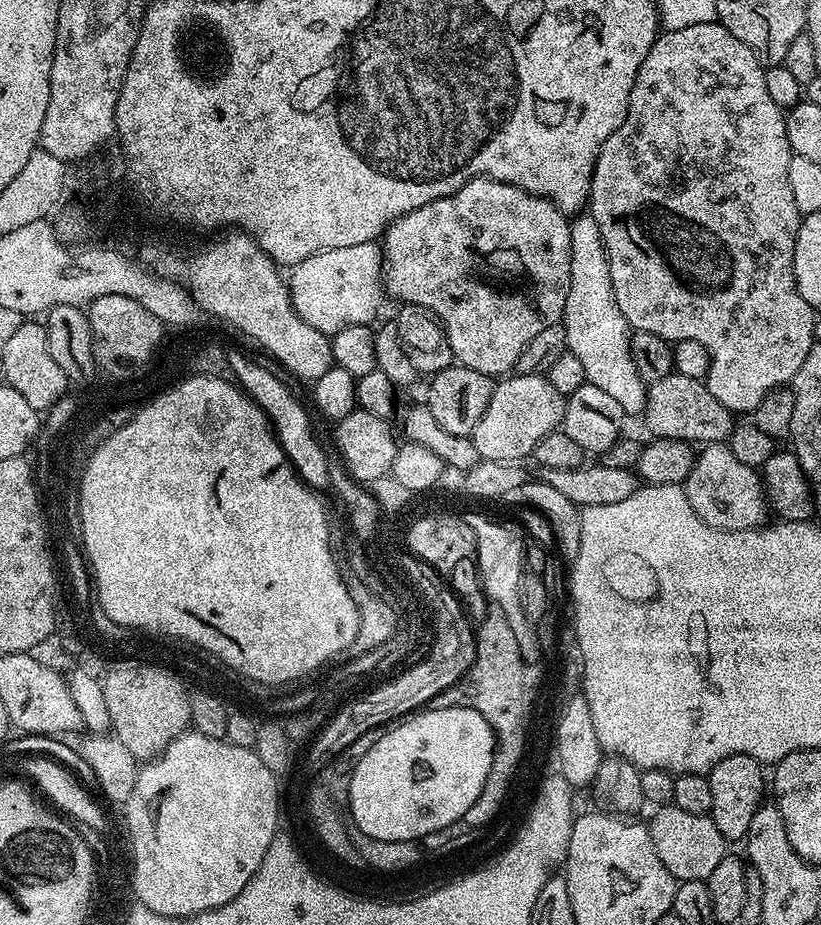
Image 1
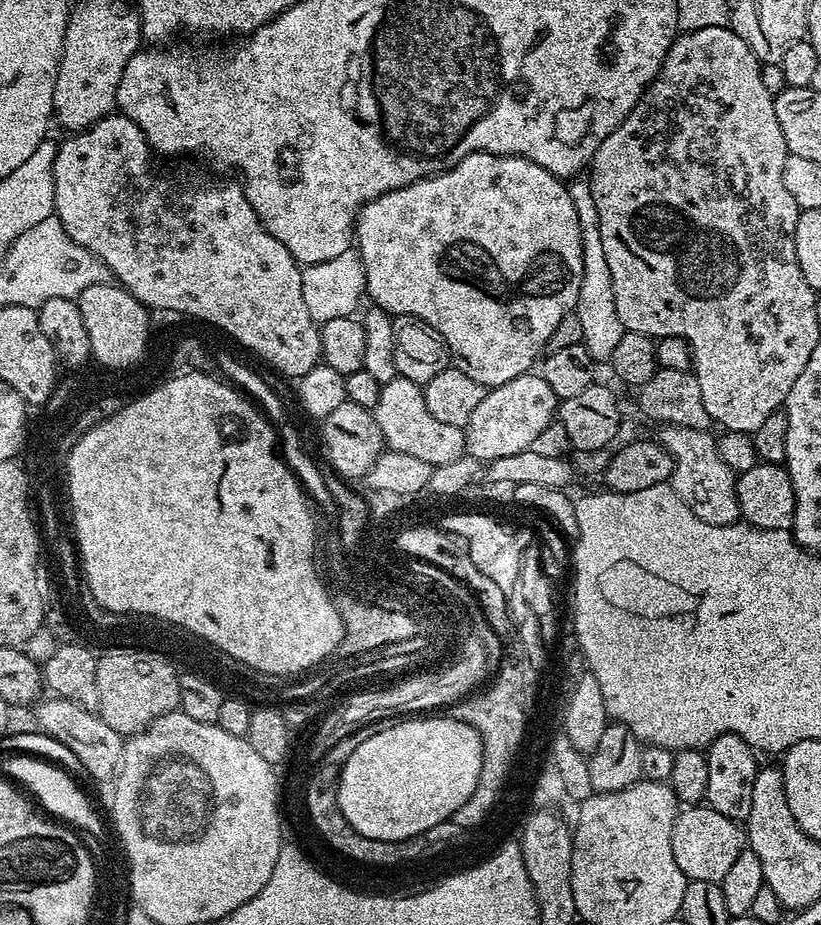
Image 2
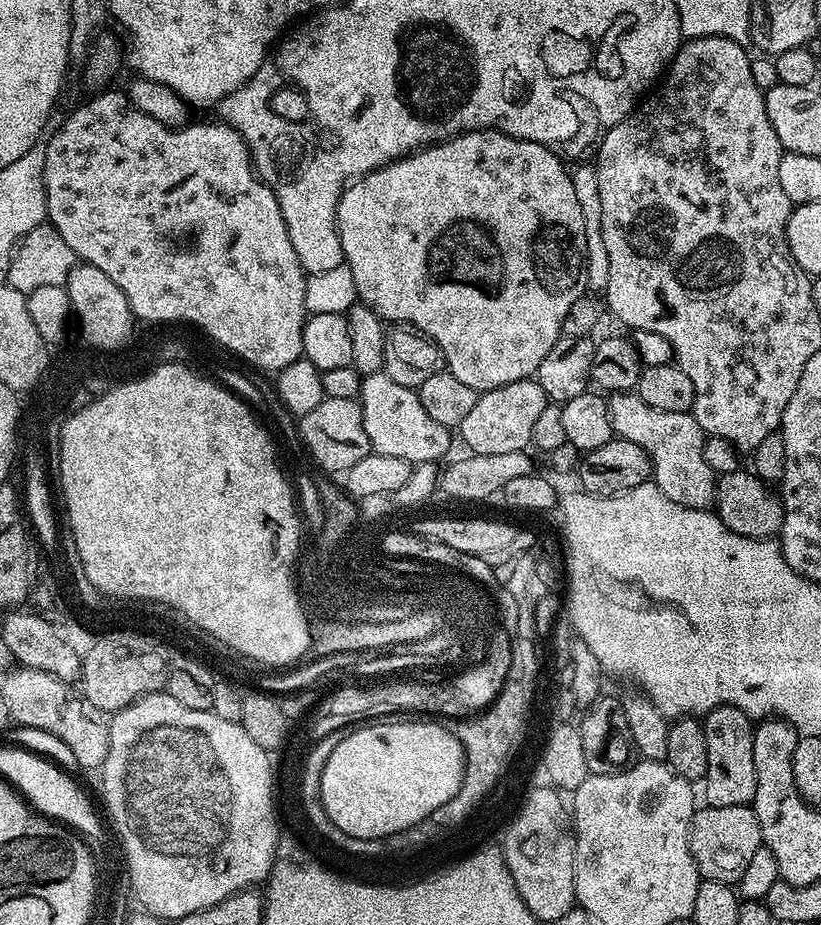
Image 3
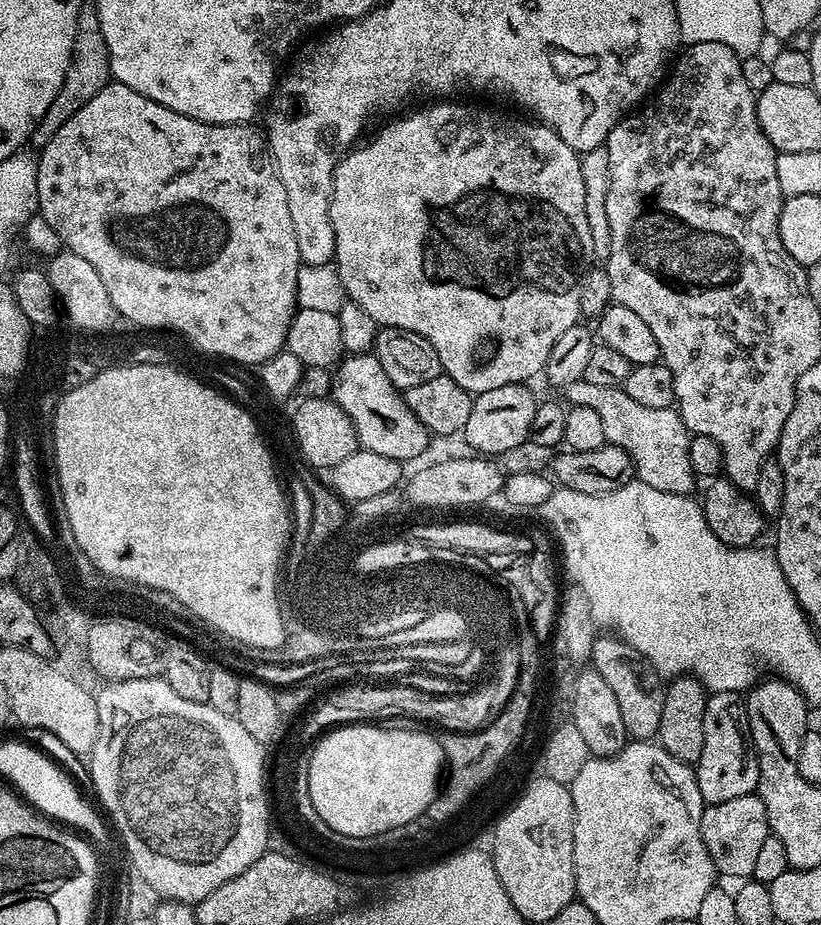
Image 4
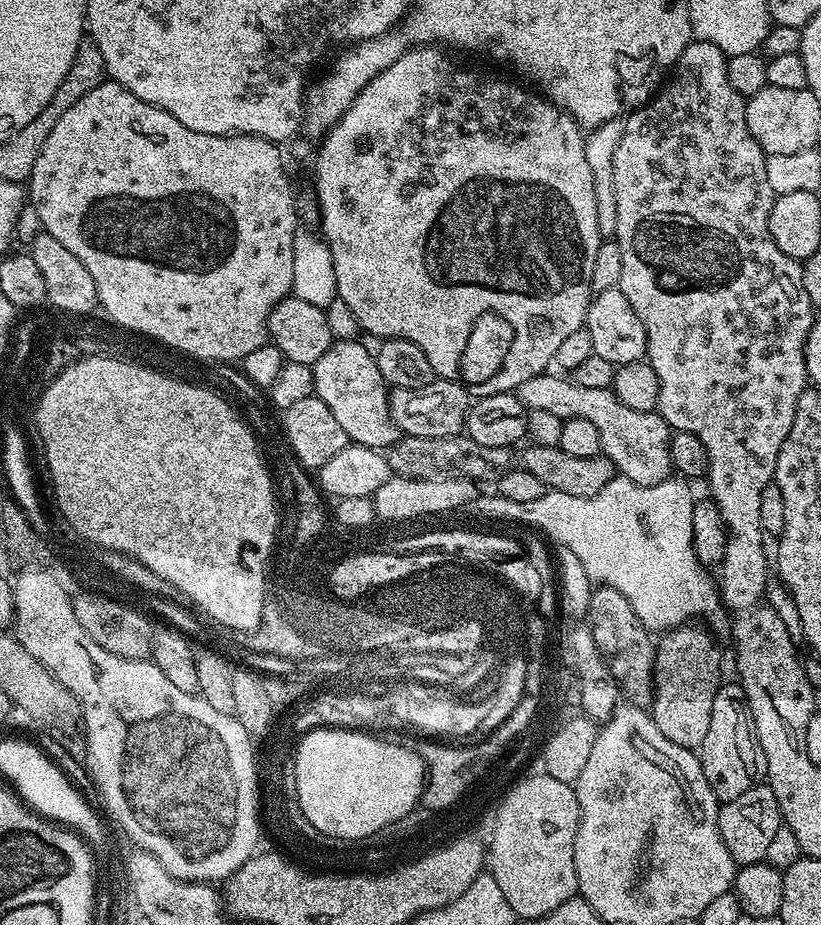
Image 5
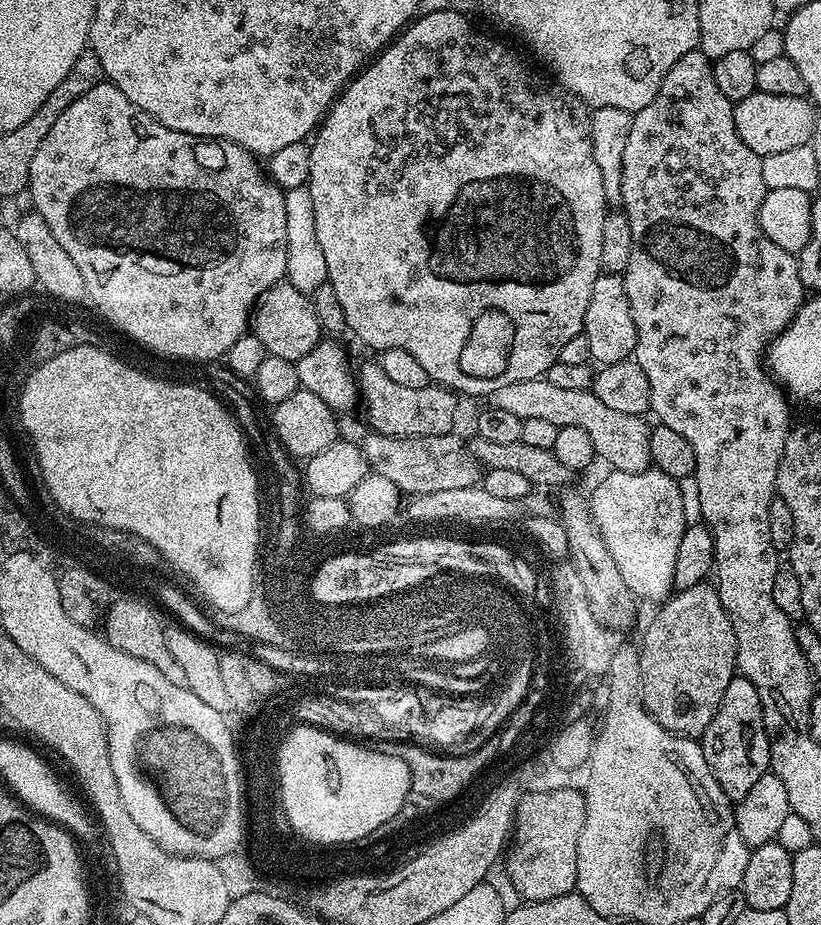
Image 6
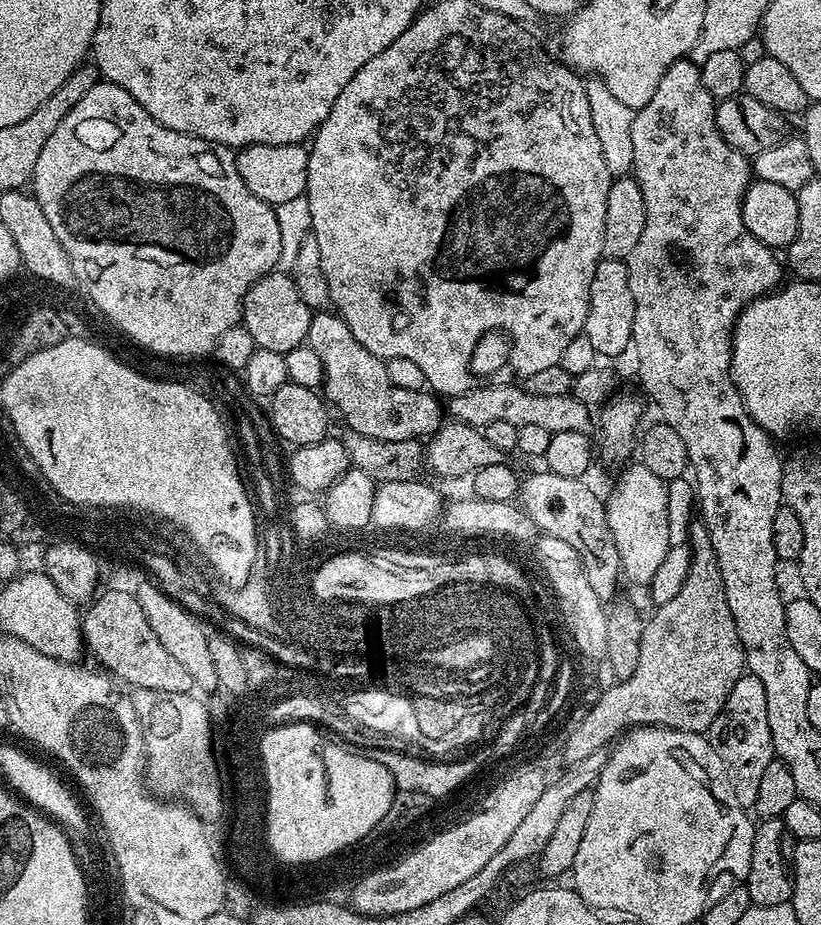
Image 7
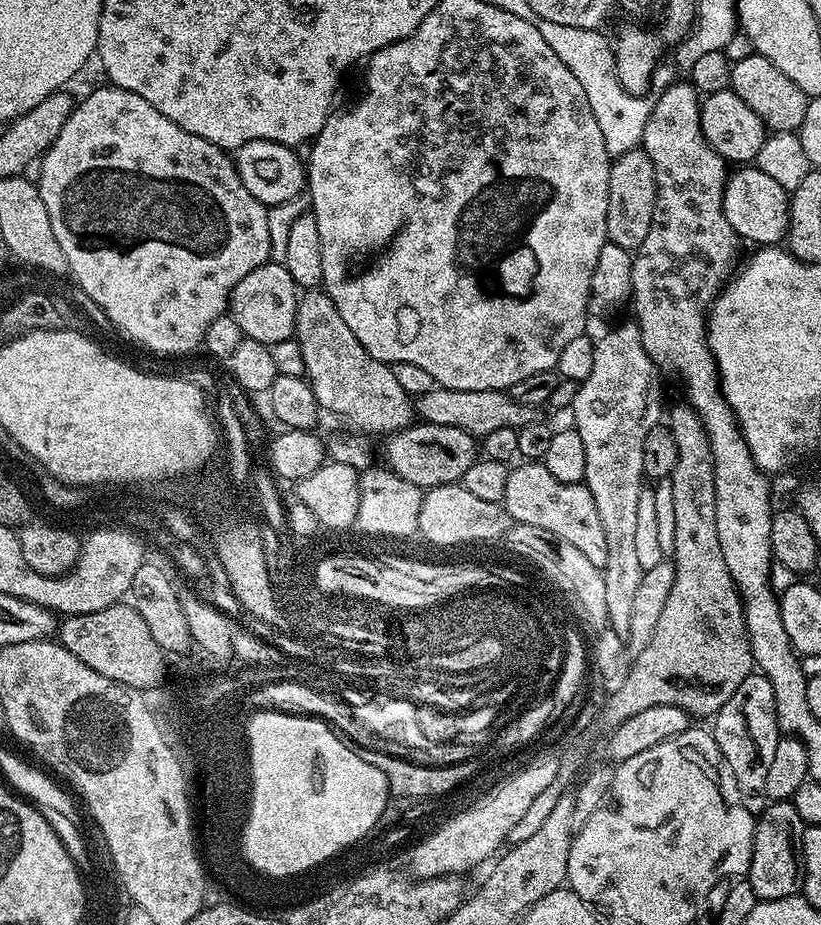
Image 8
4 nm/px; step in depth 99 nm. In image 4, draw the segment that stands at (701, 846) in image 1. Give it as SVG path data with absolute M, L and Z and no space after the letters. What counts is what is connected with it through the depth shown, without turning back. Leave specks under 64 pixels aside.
M759 794L730 798L730 802L707 805L702 814L700 833L702 842L721 877L751 877L762 842L766 842L766 838L770 835L766 806Z

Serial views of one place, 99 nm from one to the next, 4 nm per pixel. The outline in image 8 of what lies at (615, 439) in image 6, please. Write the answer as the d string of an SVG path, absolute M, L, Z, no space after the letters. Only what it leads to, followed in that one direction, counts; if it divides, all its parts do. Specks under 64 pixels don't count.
M433 386L430 391L415 397L414 412L423 423L434 426L458 426L470 435L482 438L490 430L518 429L537 419L537 409L514 402L504 390L450 390Z

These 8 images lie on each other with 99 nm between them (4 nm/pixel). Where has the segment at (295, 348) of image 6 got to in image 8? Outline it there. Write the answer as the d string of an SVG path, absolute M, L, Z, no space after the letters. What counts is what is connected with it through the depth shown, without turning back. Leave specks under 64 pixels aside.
M269 262L258 266L258 270L250 270L228 299L227 315L238 322L238 330L242 330L245 338L254 342L262 342L269 346L293 339L296 331L296 302L298 289L294 278L284 268L283 263Z

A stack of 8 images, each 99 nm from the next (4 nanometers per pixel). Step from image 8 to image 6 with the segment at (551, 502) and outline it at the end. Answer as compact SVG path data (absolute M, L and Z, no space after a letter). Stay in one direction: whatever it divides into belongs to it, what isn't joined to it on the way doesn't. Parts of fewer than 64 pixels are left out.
M565 491L561 498L560 504L558 500L558 519L564 525L566 530L566 538L569 539L570 557L578 578L582 578L582 587L586 589L586 602L590 602L590 611L594 614L594 618L598 620L601 626L609 630L617 630L616 628L628 628L636 620L636 604L637 597L633 596L630 586L626 586L621 572L618 570L618 562L614 562L614 558L610 555L610 550L606 550L606 542L600 537L600 531L596 529L596 523L592 521L592 510L587 499L584 500L576 492Z

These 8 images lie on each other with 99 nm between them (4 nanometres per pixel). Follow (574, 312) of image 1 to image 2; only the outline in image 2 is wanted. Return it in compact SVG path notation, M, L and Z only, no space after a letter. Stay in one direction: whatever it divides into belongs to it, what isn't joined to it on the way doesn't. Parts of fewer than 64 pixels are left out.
M573 179L568 184L568 193L570 202L574 202L574 210L578 210L578 222L582 230L582 286L578 290L578 302L574 311L582 322L582 343L590 350L593 361L607 361L614 346L618 346L618 342L624 337L626 329L614 306L614 286L610 266L606 266L606 250L602 250L598 206L594 206L592 185L587 179Z

